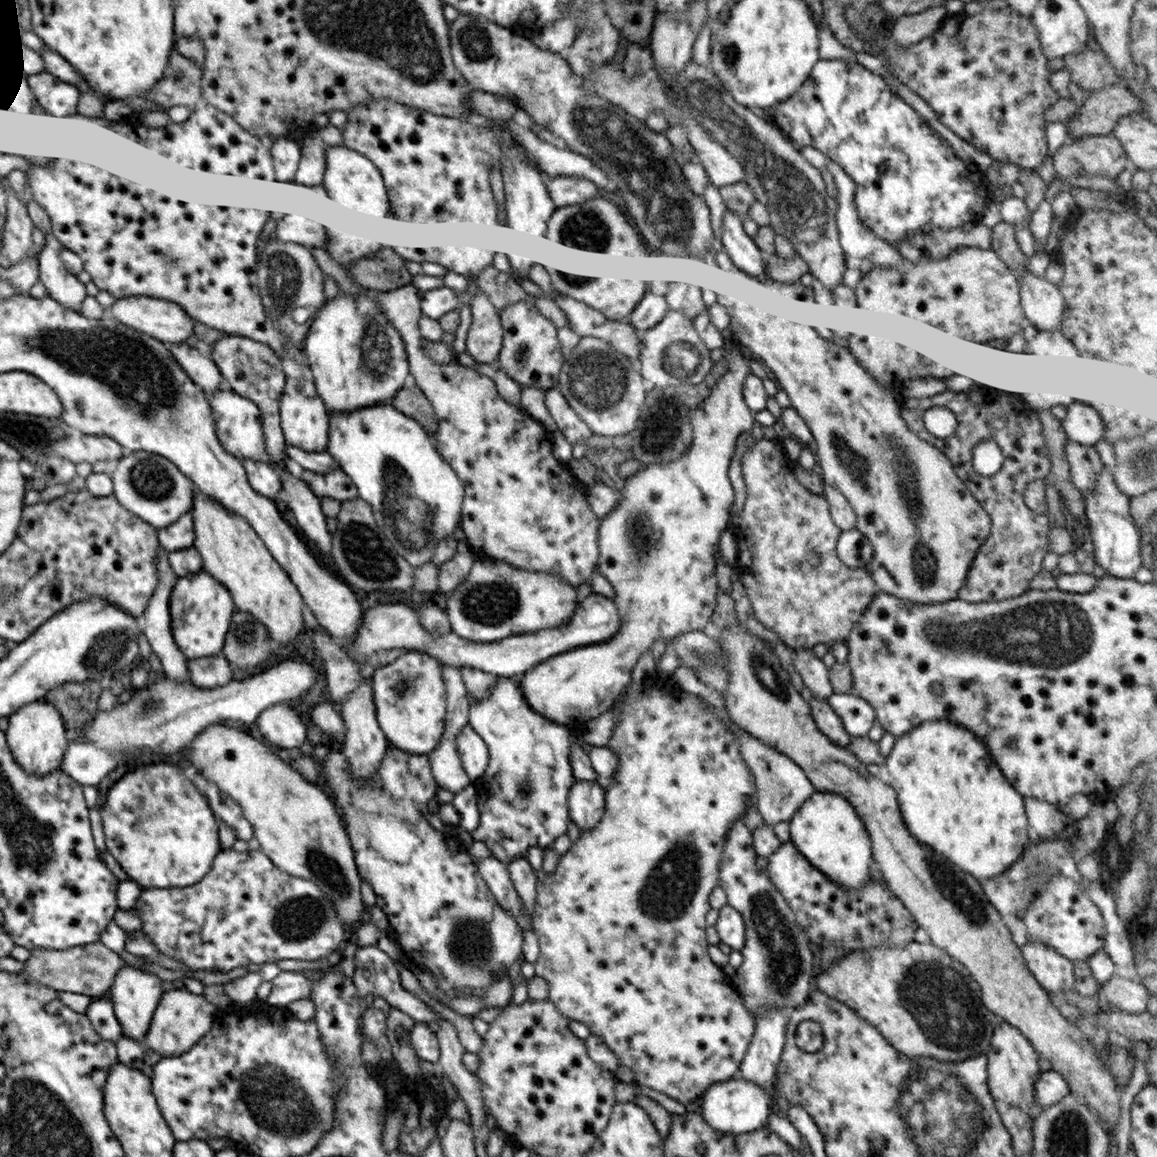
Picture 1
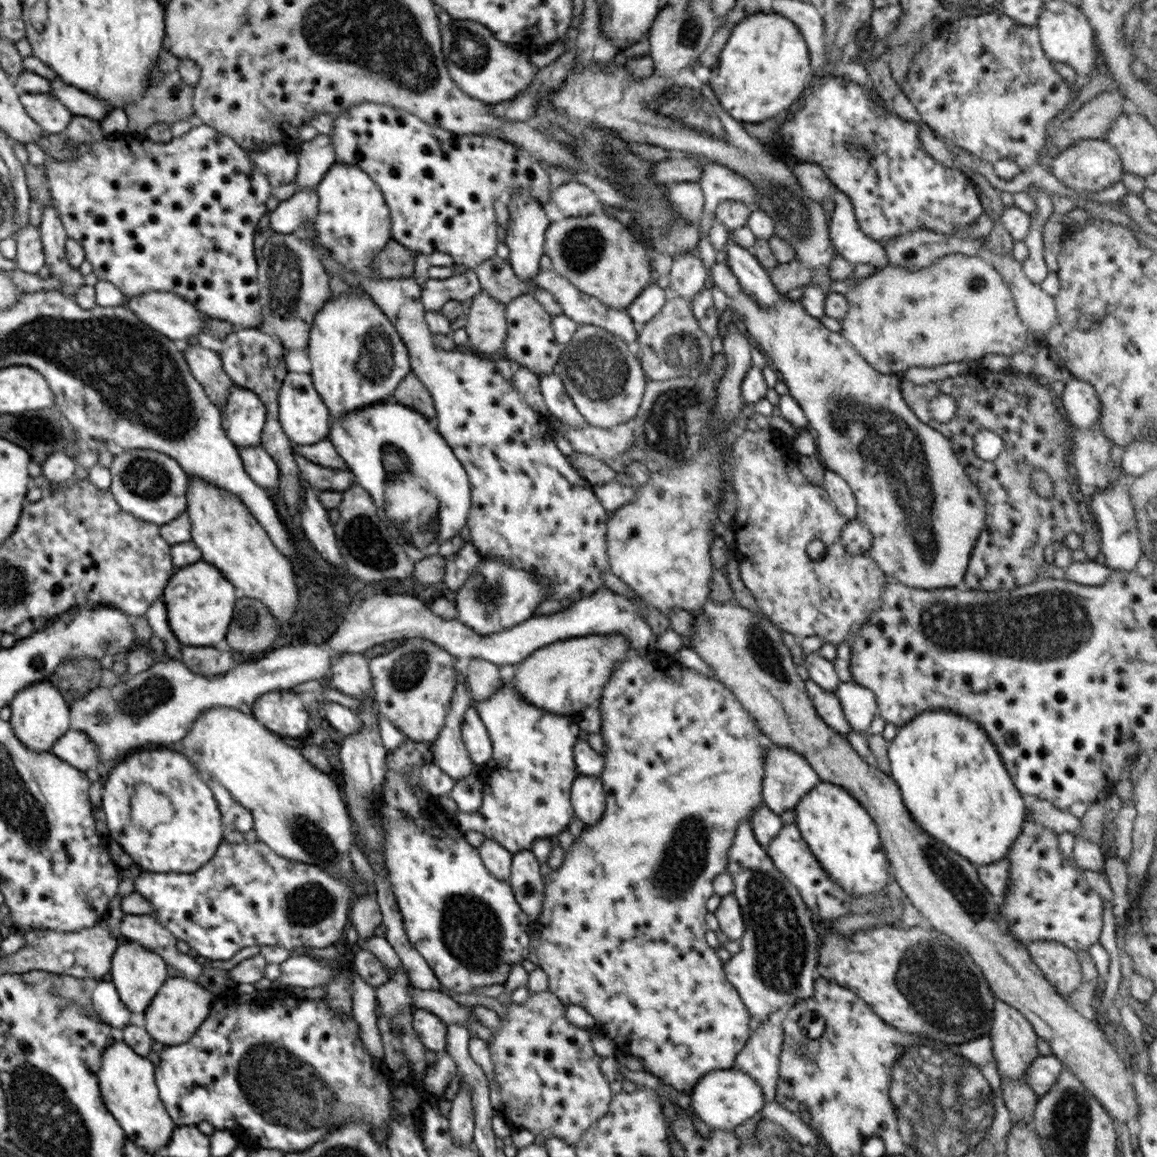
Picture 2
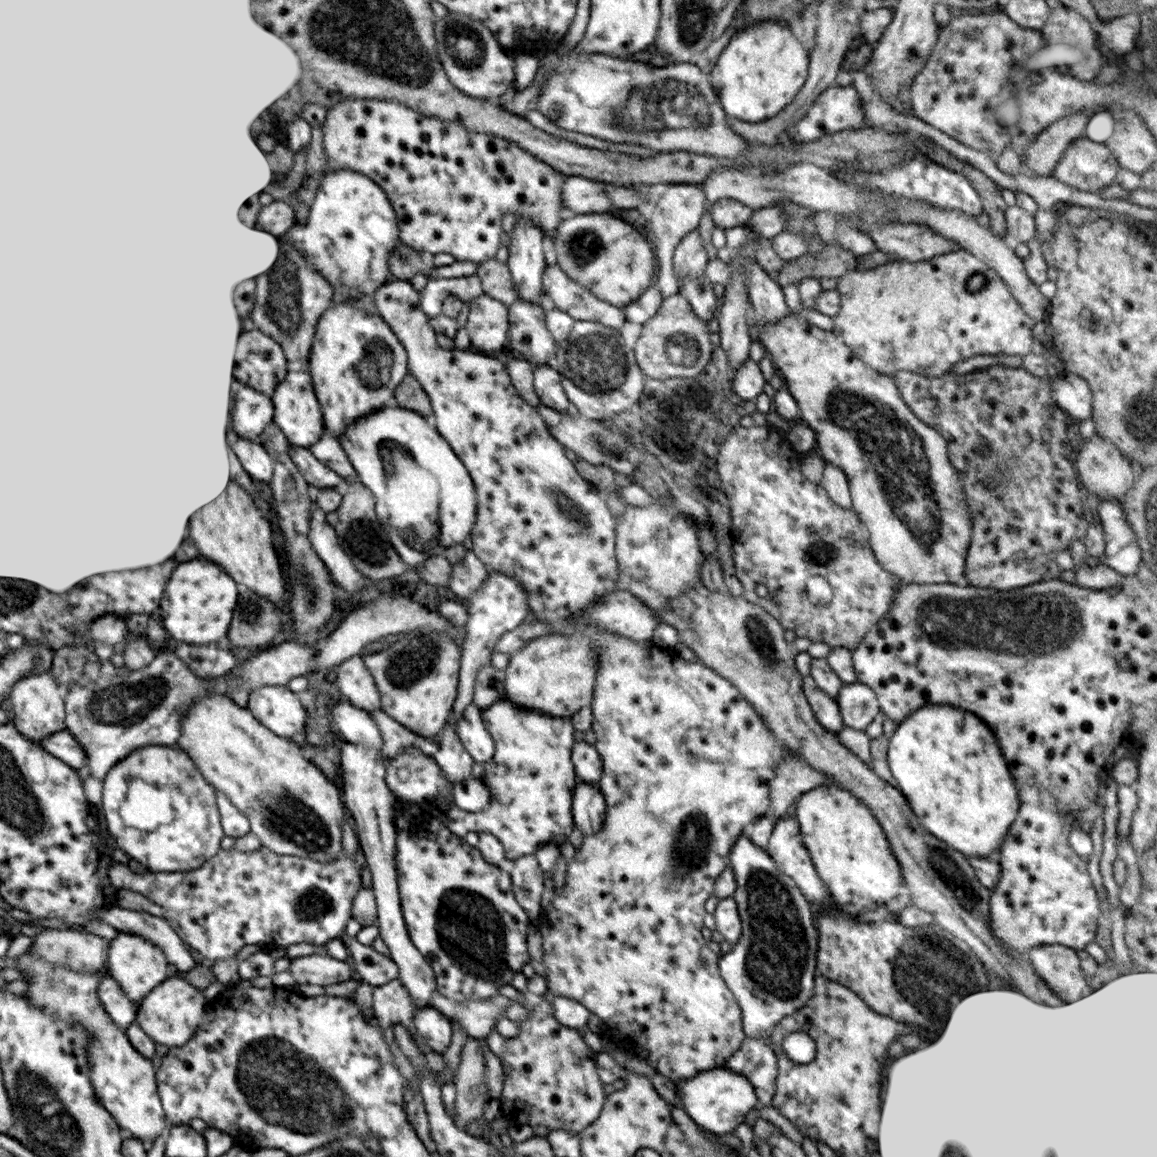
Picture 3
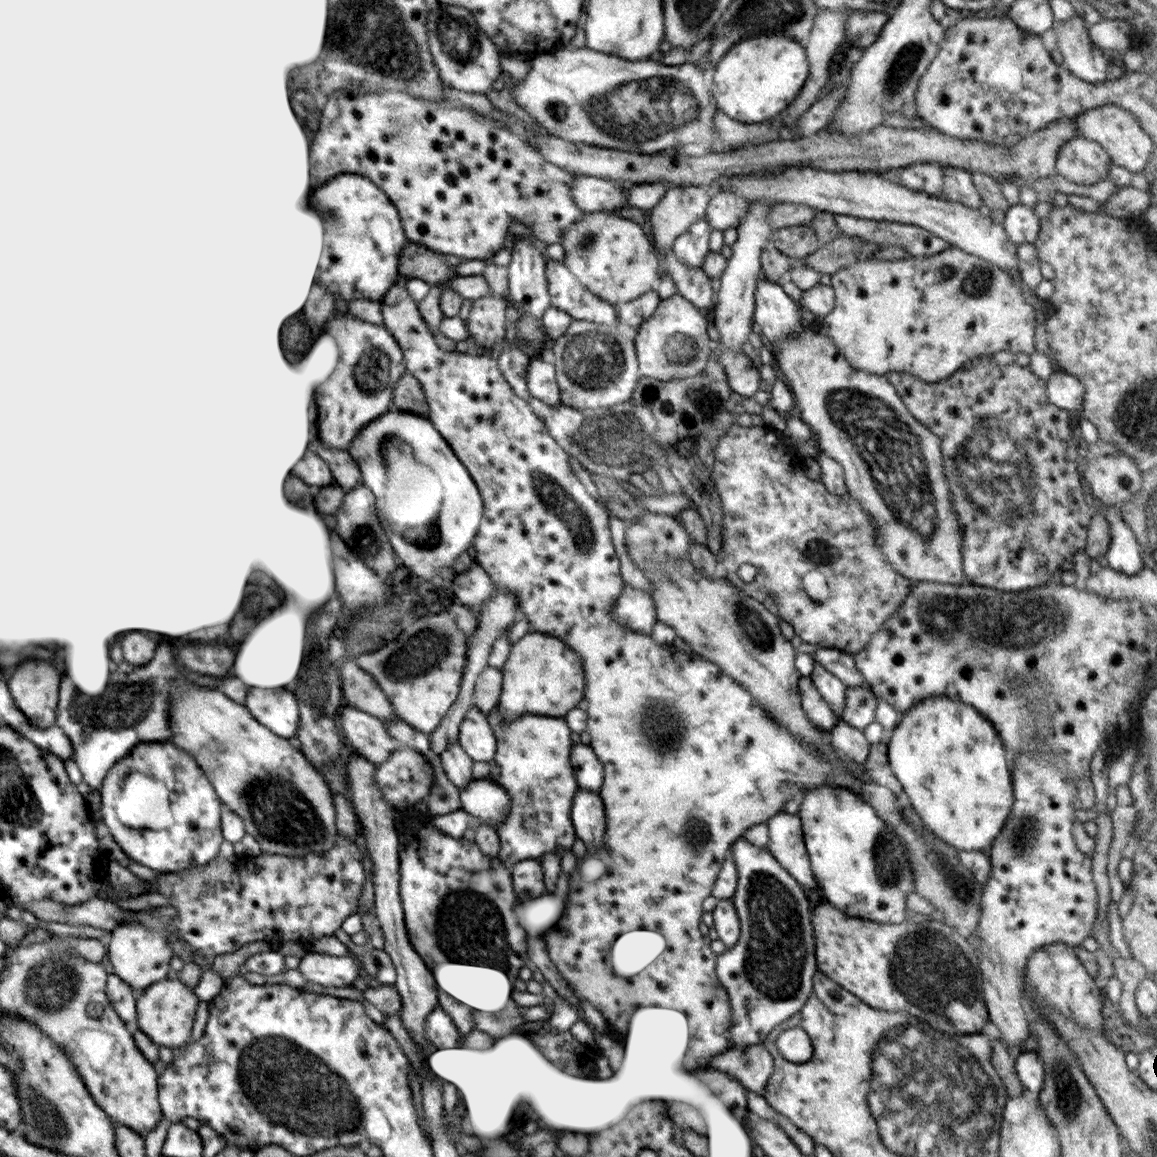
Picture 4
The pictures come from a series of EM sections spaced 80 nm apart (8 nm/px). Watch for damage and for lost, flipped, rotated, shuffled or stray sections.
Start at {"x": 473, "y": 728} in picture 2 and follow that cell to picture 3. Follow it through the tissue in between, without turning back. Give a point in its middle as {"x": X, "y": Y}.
{"x": 473, "y": 734}

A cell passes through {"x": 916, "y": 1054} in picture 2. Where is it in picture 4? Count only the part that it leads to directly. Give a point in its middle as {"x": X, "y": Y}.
{"x": 880, "y": 1084}

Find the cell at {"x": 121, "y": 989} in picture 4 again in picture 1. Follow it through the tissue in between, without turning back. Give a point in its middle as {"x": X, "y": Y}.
{"x": 104, "y": 1022}

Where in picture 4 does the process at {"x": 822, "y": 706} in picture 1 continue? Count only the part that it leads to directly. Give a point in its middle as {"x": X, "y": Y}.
{"x": 821, "y": 714}

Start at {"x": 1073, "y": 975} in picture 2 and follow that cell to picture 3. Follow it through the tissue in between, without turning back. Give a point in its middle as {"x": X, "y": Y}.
{"x": 1059, "y": 967}

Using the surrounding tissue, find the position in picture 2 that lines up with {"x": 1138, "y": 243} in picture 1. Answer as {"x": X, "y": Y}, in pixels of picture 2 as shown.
{"x": 1135, "y": 255}

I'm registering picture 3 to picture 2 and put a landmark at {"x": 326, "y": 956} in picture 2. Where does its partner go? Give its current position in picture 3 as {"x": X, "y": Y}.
{"x": 326, "y": 956}

